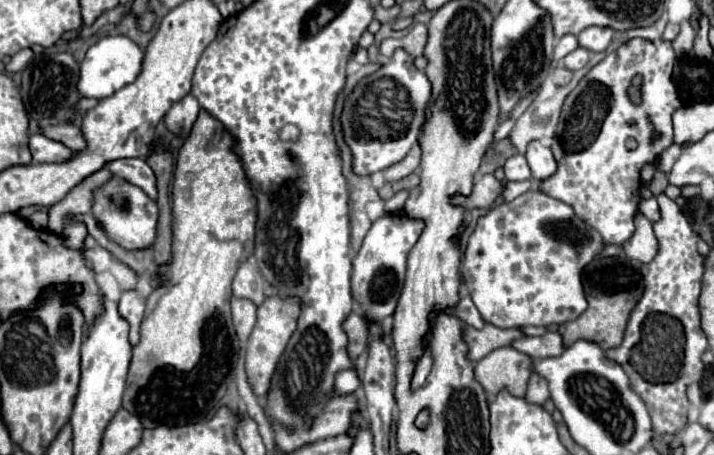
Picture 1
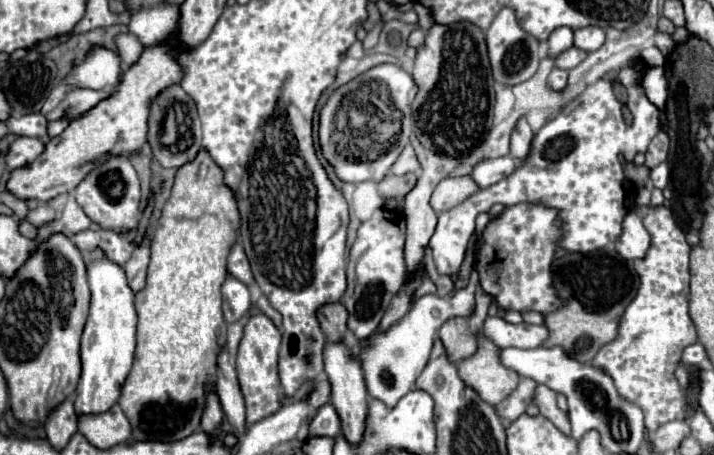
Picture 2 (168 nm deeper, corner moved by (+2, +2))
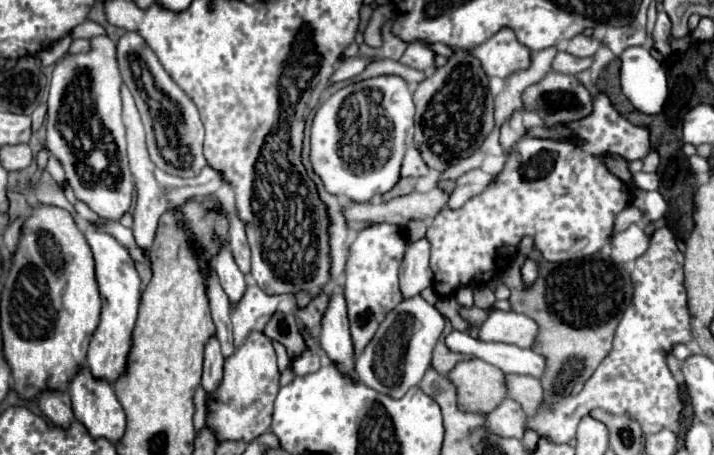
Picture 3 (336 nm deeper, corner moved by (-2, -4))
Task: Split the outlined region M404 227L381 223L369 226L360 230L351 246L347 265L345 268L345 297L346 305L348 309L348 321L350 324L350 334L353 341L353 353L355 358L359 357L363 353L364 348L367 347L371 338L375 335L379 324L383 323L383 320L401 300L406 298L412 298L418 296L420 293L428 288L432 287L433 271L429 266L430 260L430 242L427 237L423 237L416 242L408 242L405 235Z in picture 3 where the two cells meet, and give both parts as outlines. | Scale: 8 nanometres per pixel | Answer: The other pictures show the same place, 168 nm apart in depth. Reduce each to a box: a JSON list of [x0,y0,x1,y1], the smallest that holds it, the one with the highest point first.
[[345,223,408,358],[398,237,433,299]]

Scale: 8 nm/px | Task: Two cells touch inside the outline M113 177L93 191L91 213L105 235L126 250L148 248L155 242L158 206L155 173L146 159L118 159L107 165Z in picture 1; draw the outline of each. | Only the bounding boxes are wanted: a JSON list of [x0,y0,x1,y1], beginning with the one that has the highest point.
[[107,159,157,201],[91,175,158,250]]

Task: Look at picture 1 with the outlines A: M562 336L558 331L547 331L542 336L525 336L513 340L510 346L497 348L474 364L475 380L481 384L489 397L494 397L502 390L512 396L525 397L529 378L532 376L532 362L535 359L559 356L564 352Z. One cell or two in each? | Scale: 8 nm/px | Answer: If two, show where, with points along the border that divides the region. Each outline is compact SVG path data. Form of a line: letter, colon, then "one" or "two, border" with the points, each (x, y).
A: two, border (510, 344), (521, 351), (533, 360)

